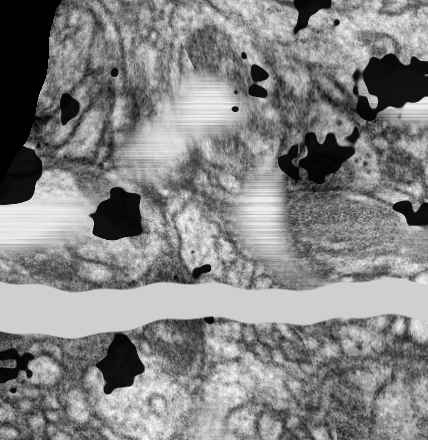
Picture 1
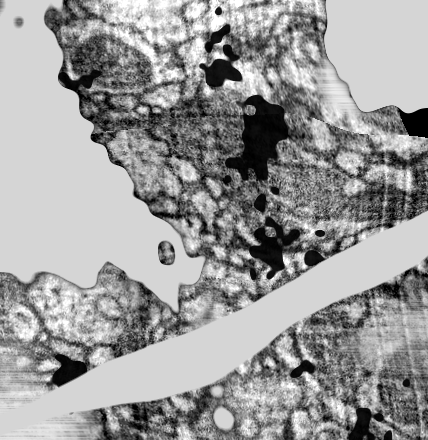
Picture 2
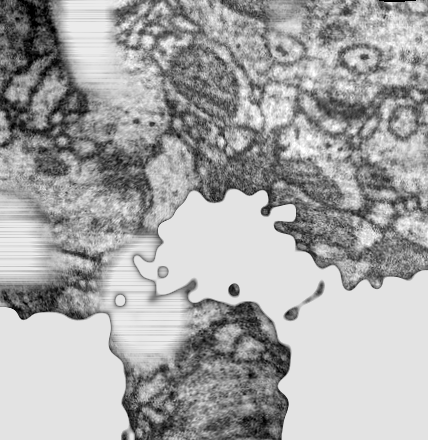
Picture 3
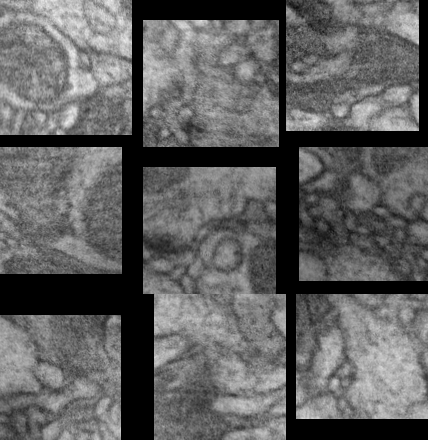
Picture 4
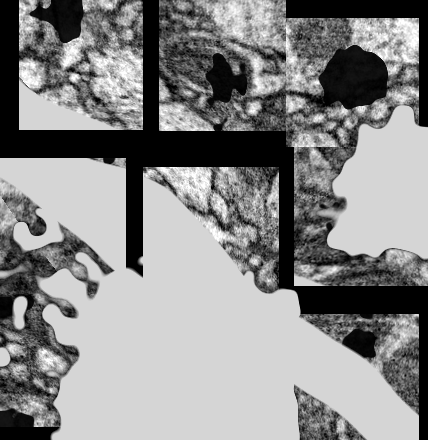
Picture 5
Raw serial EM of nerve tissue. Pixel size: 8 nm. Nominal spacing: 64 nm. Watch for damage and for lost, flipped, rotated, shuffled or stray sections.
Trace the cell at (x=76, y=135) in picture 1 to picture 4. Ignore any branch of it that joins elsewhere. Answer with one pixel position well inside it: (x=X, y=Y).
(x=329, y=358)

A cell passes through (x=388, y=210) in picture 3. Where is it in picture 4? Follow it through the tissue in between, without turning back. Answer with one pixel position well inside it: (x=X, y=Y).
(x=371, y=16)

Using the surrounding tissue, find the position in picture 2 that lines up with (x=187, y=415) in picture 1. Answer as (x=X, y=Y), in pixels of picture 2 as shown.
(x=136, y=308)

